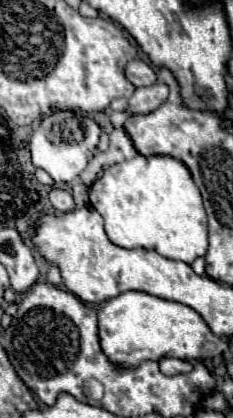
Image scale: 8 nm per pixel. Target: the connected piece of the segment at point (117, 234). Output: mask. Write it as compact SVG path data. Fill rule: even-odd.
M141 156L109 166L101 178L97 178L89 188L91 206L103 216L105 232L109 240L121 248L145 248L155 250L165 258L181 260L193 264L195 258L207 254L207 216L203 210L199 188L195 186L191 172L183 162L167 156Z

